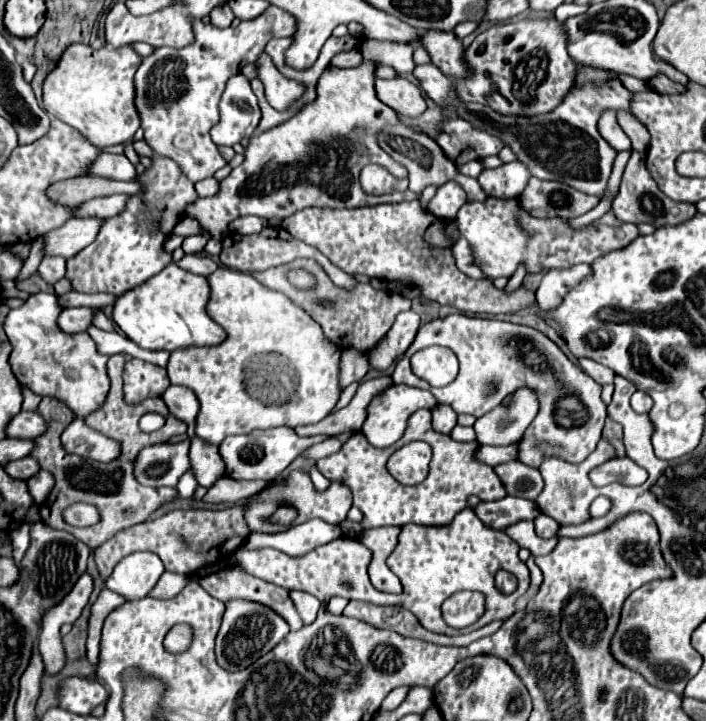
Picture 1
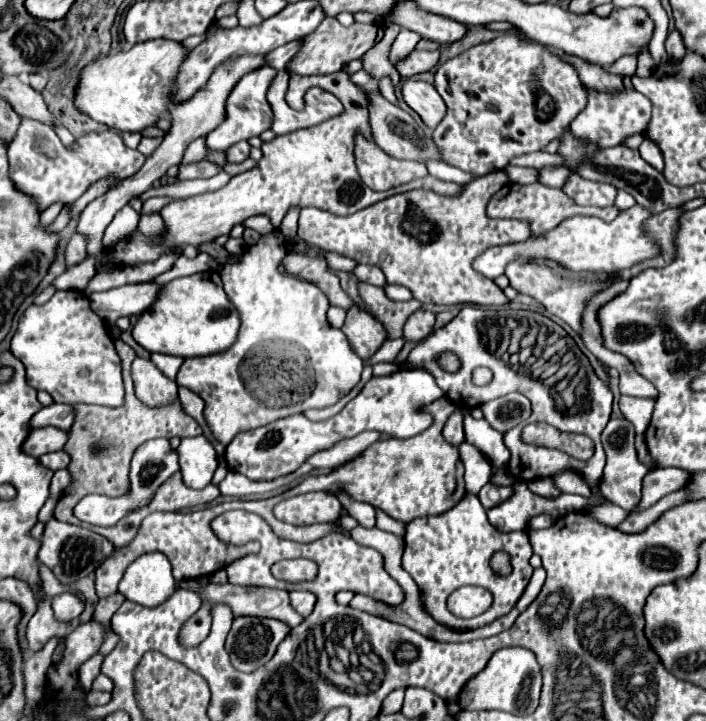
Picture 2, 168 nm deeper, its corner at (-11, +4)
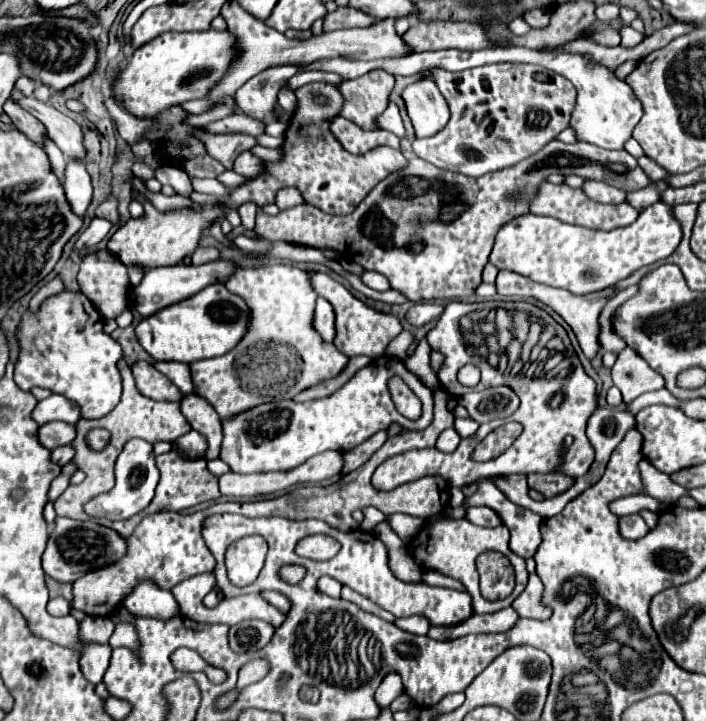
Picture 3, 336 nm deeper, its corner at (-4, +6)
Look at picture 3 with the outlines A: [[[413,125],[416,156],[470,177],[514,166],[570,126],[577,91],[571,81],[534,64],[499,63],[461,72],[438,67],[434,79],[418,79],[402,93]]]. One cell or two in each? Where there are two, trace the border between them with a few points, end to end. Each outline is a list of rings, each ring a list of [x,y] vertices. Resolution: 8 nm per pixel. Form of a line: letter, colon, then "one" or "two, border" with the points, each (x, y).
A: two, border (433, 80), (448, 105), (449, 119), (433, 135), (416, 139)

